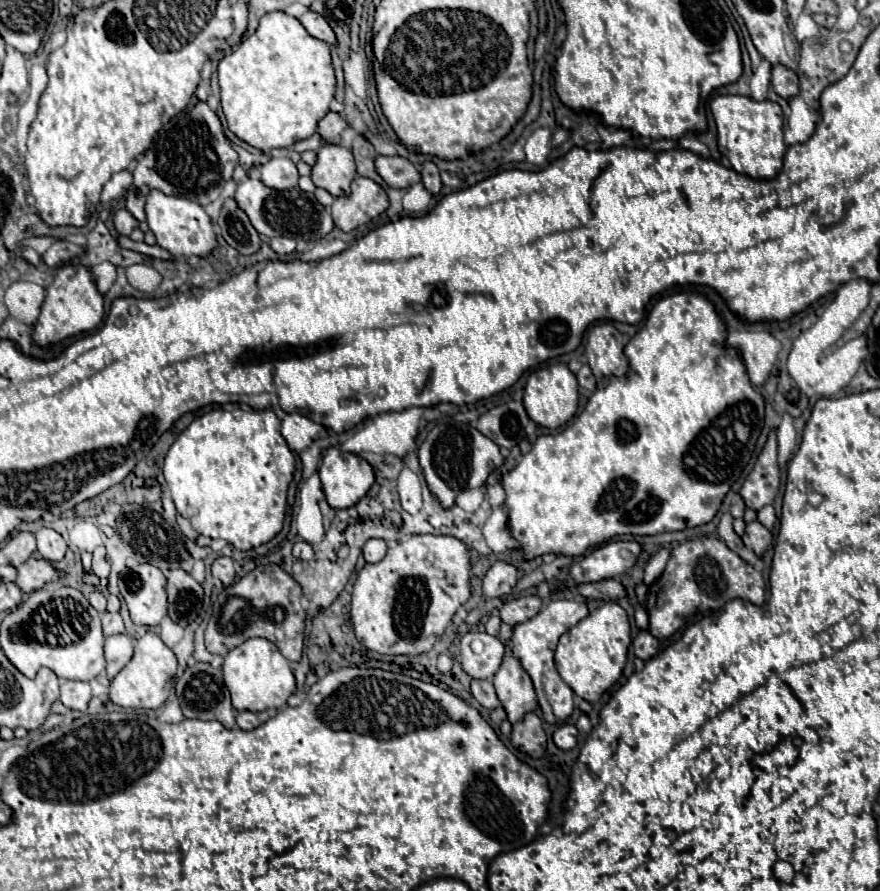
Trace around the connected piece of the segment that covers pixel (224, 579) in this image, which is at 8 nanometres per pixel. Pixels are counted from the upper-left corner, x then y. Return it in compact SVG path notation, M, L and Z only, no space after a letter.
M217 557L213 563L213 577L223 585L231 585L235 579L235 565L231 557Z

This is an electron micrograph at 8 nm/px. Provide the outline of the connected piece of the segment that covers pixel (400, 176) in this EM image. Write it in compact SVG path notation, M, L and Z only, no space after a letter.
M375 155L373 163L375 163L375 171L379 173L379 177L389 187L407 189L407 187L419 183L419 171L405 157L399 157L399 155L393 155L393 157Z

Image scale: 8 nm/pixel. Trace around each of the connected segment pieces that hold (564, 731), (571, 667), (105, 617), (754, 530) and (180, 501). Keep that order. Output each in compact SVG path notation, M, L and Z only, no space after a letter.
M563 723L559 729L553 733L553 741L559 749L573 749L577 745L577 729L575 725Z
M609 601L559 637L555 647L555 667L575 695L593 703L622 676L630 645L631 626L627 613L621 605Z
M103 613L103 615L101 615L101 621L103 621L103 633L105 633L105 635L125 633L123 619L121 619L119 613Z
M753 521L753 523L747 525L747 537L749 537L749 541L751 541L751 549L753 549L755 555L759 555L759 557L769 549L769 545L771 545L771 541L773 541L771 533L769 533L759 521Z
M213 409L201 415L175 439L163 463L163 475L179 515L189 519L191 527L199 535L225 539L239 551L263 545L281 531L287 503L287 487L293 481L293 473L295 457L281 435L281 421L271 409Z

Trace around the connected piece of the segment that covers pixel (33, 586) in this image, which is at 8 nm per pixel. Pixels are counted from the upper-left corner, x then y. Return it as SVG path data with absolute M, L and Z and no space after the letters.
M29 557L23 565L17 567L17 579L15 585L29 595L31 591L43 589L47 583L53 583L57 579L61 579L61 571L57 567L53 567L49 561L45 559L37 559L37 557Z

